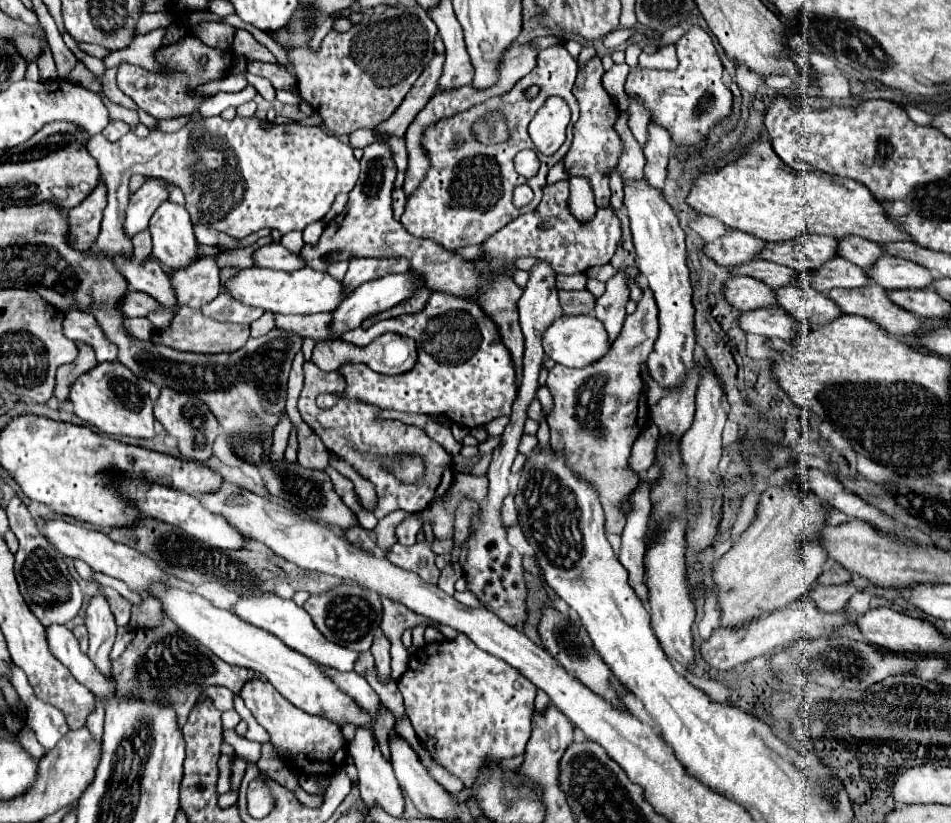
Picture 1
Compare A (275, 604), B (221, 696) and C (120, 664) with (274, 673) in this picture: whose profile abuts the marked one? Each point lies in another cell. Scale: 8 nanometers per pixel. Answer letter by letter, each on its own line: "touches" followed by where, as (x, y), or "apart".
A: touches (277, 637)
B: apart
C: touches (204, 645)

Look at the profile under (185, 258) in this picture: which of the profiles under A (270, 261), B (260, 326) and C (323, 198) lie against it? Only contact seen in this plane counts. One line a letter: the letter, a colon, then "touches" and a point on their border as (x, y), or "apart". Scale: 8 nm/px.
A: apart
B: apart
C: touches (188, 214)

